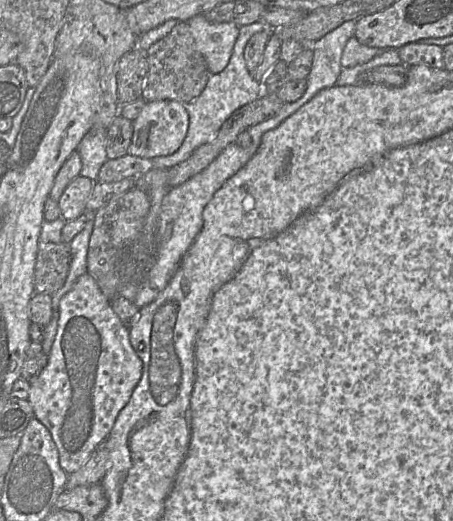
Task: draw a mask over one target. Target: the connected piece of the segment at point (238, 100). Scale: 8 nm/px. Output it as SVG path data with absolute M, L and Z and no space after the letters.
M260 20L239 27L239 36L235 42L231 58L226 68L220 73L211 73L202 93L192 101L183 103L189 120L188 131L183 143L173 154L152 158L151 161L155 169L167 169L187 160L197 148L211 142L217 136L222 125L235 111L254 100L268 95L263 84L256 81L253 78L253 72L247 68L244 48L247 41L255 33L261 31L270 32L271 30L271 27Z

